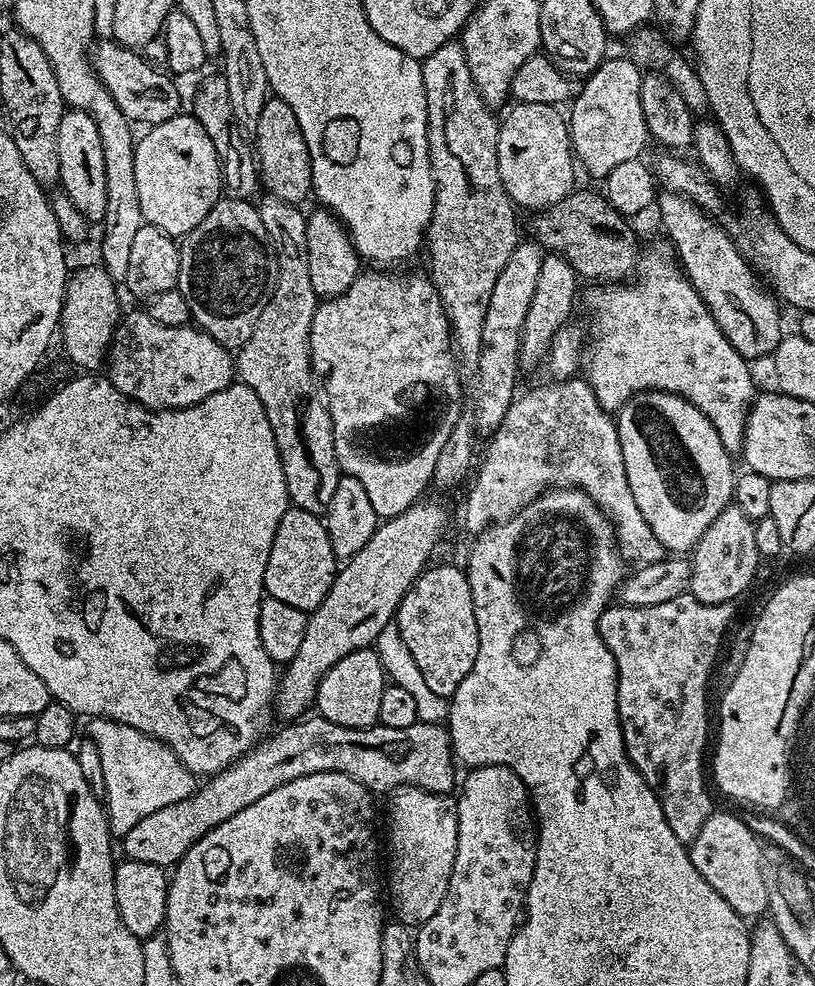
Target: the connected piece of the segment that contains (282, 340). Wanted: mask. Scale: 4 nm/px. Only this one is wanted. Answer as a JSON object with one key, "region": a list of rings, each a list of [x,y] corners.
{"region":[[[265,195],[264,201],[259,201],[260,217],[262,218],[262,226],[268,235],[268,243],[272,245],[272,251],[276,257],[276,285],[272,291],[270,302],[266,302],[266,306],[262,310],[262,314],[258,314],[258,323],[254,326],[254,334],[250,334],[248,341],[238,349],[234,356],[234,372],[238,377],[239,383],[250,386],[250,390],[254,390],[254,394],[258,394],[258,398],[262,401],[262,410],[266,410],[266,418],[270,418],[270,430],[274,430],[274,442],[278,446],[278,454],[282,462],[282,470],[286,474],[286,486],[288,487],[289,501],[295,507],[305,508],[317,514],[324,514],[331,506],[331,499],[334,498],[335,491],[338,490],[338,482],[341,478],[340,463],[334,452],[334,434],[332,433],[332,419],[328,413],[328,401],[322,395],[321,385],[312,374],[312,359],[310,358],[310,322],[316,313],[316,305],[318,297],[314,294],[314,286],[310,286],[310,270],[306,262],[306,226],[308,221],[305,213],[301,211],[295,204],[287,204],[278,198]]]}

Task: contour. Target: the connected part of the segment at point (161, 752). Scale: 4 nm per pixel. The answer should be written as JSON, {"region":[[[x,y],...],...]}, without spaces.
{"region":[[[101,716],[89,719],[87,724],[87,739],[98,746],[98,754],[102,758],[102,800],[106,805],[108,827],[113,837],[124,837],[130,826],[134,826],[134,822],[142,822],[146,814],[154,814],[154,810],[162,806],[182,802],[196,792],[197,777],[184,767],[170,746],[150,734],[142,734],[142,730],[134,730],[134,726],[126,726]]]}

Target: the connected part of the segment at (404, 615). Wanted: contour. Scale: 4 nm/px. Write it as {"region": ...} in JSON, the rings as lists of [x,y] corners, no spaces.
{"region":[[[452,564],[429,567],[420,573],[412,589],[402,598],[396,611],[394,628],[400,631],[400,640],[412,655],[412,664],[420,671],[420,680],[436,696],[451,698],[454,690],[462,686],[462,678],[474,670],[474,658],[478,658],[478,622],[474,618],[474,598],[470,590],[467,571]]]}

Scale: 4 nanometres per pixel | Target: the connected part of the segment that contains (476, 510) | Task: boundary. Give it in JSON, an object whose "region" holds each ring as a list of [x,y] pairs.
{"region":[[[569,378],[550,383],[546,388],[532,389],[525,396],[524,393],[517,395],[510,410],[506,410],[506,418],[502,418],[502,426],[498,426],[498,430],[487,441],[489,444],[484,452],[484,462],[481,466],[479,463],[476,481],[474,476],[472,489],[464,500],[465,530],[471,534],[482,533],[494,524],[511,520],[527,504],[546,492],[558,488],[577,488],[586,493],[612,521],[618,551],[625,561],[633,560],[636,564],[658,563],[666,556],[666,549],[660,545],[658,538],[654,538],[646,518],[642,518],[642,510],[638,510],[638,502],[634,502],[634,494],[630,494],[630,482],[622,462],[622,446],[615,419],[600,405],[587,380]]]}

